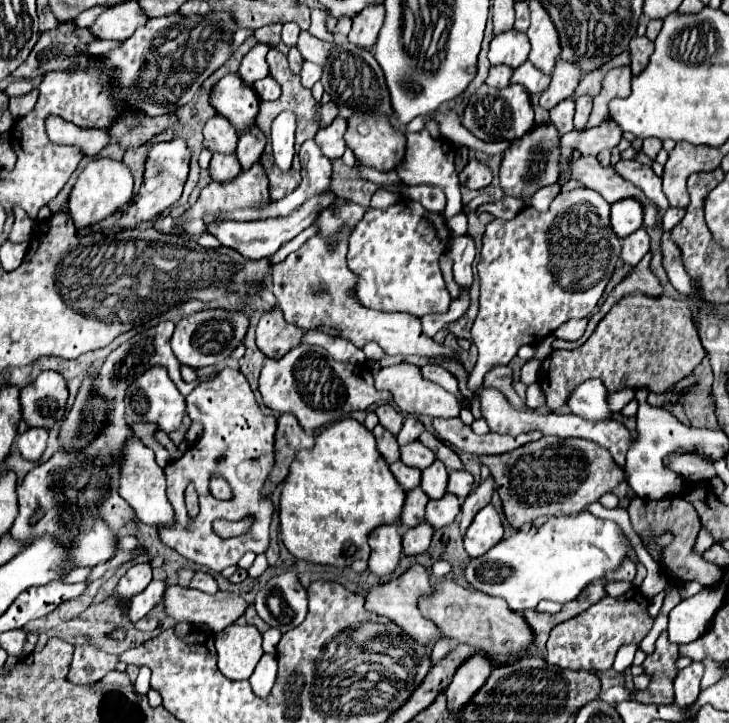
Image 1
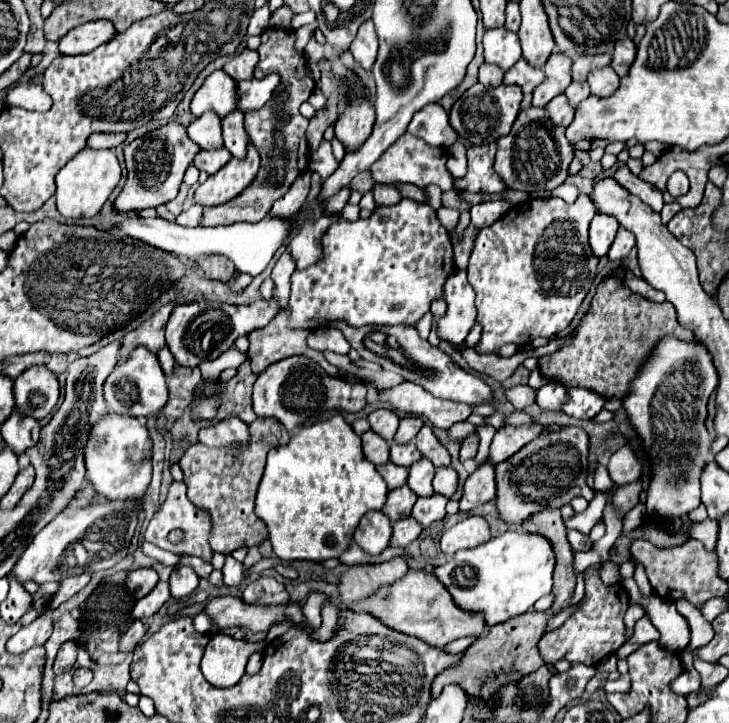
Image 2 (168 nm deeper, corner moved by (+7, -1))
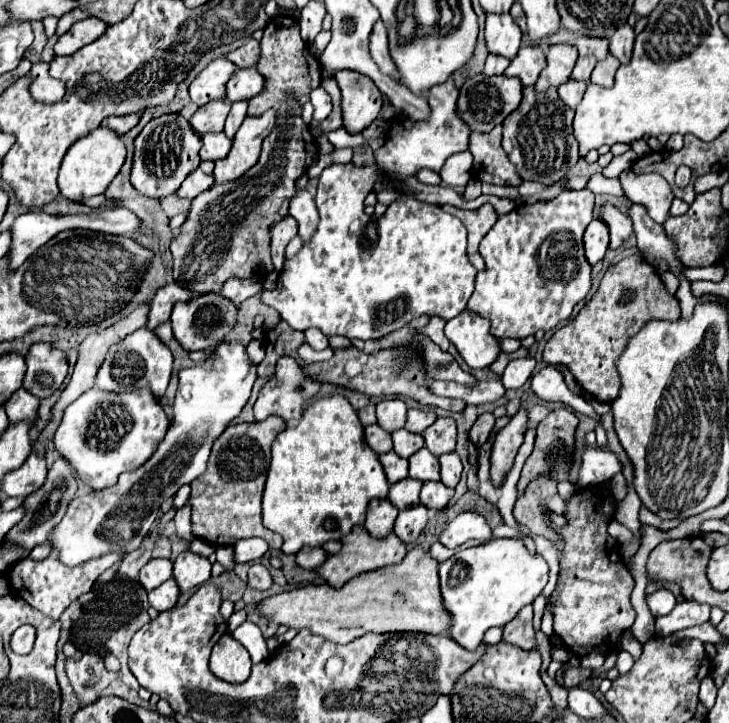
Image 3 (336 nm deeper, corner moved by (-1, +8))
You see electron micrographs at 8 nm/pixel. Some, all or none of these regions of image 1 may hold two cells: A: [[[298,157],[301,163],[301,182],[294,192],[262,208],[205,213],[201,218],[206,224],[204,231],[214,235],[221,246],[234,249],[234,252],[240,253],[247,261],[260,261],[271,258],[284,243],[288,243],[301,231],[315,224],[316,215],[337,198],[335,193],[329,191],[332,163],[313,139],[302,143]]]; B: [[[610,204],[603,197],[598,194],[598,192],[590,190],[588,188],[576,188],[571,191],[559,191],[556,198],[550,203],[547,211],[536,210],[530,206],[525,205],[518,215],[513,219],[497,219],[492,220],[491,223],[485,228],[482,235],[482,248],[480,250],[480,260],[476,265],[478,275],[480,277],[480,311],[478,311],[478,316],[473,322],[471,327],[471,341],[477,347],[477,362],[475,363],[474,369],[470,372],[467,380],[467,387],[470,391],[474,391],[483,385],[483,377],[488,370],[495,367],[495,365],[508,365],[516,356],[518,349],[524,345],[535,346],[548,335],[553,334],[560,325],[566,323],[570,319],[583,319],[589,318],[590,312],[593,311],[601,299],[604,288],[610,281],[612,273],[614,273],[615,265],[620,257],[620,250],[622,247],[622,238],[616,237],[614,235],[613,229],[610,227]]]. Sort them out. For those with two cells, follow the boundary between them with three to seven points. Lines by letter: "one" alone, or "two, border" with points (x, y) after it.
A: two, border (329, 192), (310, 196), (299, 207), (284, 215), (246, 221), (226, 219), (206, 224)
B: one

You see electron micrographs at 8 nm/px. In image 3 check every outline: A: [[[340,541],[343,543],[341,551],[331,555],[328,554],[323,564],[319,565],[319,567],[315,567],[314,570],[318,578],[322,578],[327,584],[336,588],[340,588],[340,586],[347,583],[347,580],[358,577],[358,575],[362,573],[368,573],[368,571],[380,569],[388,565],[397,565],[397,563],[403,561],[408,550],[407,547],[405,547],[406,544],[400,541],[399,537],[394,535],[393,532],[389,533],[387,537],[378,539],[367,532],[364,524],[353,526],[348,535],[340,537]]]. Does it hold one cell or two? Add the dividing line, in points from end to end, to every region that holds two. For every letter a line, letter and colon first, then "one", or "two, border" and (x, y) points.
A: one

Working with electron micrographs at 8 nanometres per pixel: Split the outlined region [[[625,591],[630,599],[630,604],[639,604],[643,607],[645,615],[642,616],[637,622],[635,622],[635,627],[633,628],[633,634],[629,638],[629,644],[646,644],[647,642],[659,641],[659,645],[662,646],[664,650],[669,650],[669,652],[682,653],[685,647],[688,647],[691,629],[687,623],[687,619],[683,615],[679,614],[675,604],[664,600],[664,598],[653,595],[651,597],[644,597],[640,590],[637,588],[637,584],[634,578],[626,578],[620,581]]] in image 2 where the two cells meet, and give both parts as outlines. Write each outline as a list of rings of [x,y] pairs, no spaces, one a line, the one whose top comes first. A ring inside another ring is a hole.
[[[626,578],[620,581],[630,599],[630,604],[639,604],[643,607],[645,615],[651,620],[656,630],[659,630],[659,645],[669,652],[682,653],[685,647],[688,647],[691,629],[687,619],[679,614],[675,604],[664,600],[664,598],[653,595],[644,597],[634,578]]]
[[[646,615],[642,616],[633,628],[633,634],[629,638],[629,644],[646,644],[647,642],[658,641],[660,637],[659,630],[656,630],[651,620]]]

